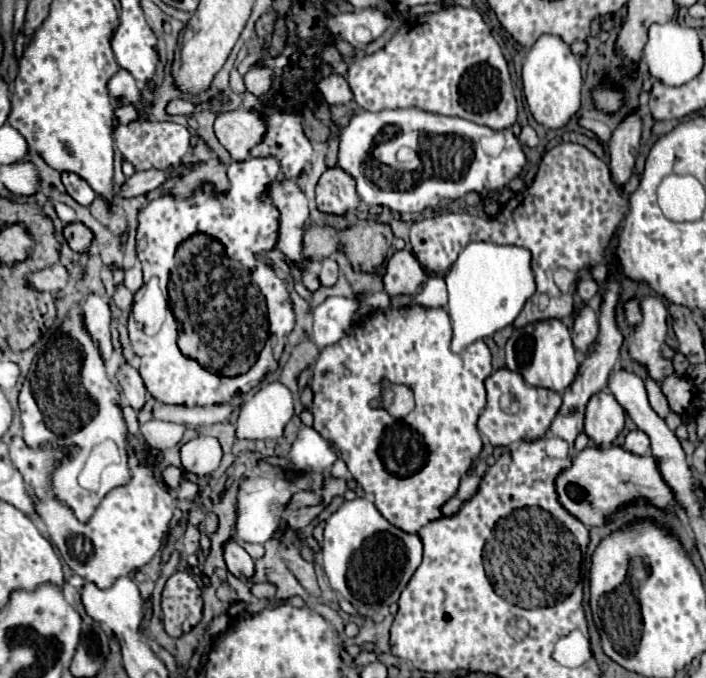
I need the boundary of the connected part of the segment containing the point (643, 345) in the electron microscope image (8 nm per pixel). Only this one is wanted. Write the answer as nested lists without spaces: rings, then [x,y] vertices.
[[[643,296],[639,300],[639,308],[643,318],[635,326],[633,342],[629,342],[629,354],[633,360],[647,366],[647,372],[655,382],[661,382],[665,376],[673,374],[671,362],[661,356],[661,346],[667,336],[667,308],[655,296]]]

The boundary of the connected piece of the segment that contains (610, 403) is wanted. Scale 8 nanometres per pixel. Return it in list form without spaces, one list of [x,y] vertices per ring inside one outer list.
[[[607,390],[591,396],[585,412],[585,432],[595,444],[611,444],[625,424],[625,410]]]

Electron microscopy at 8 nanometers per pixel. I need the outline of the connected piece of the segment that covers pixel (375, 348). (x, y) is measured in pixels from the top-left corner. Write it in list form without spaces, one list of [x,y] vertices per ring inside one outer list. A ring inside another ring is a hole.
[[[411,304],[407,308],[399,308],[399,310],[387,310],[387,312],[379,312],[373,318],[369,318],[363,324],[355,324],[337,344],[323,348],[323,352],[317,358],[315,364],[315,372],[313,372],[313,406],[311,406],[311,414],[315,416],[315,424],[313,428],[317,428],[317,432],[321,432],[321,436],[325,436],[339,452],[339,456],[343,456],[351,476],[361,484],[361,488],[367,494],[375,496],[375,506],[377,510],[397,528],[405,530],[405,532],[419,532],[419,528],[423,528],[427,522],[433,522],[437,518],[441,518],[441,506],[455,496],[457,488],[459,488],[459,480],[461,476],[471,468],[471,462],[477,458],[477,454],[481,452],[481,436],[477,432],[477,416],[481,414],[483,406],[485,406],[485,378],[491,374],[491,352],[487,348],[487,344],[483,340],[477,340],[473,344],[469,344],[461,354],[453,354],[451,352],[451,320],[445,308],[425,308],[419,304]],[[383,384],[405,384],[407,388],[413,390],[415,396],[415,408],[405,416],[405,418],[393,418],[385,408],[375,406],[375,400],[381,398],[383,394]]]

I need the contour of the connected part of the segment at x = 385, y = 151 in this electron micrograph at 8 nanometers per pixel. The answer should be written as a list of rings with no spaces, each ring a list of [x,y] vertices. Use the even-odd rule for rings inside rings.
[[[421,108],[357,112],[339,134],[337,166],[355,180],[357,194],[367,206],[389,208],[395,214],[421,212],[429,206],[437,206],[443,198],[457,200],[469,192],[495,196],[521,172],[525,154],[513,132],[503,130],[503,152],[497,158],[487,156],[479,140],[491,132],[493,130],[487,126],[463,118],[431,114]],[[401,146],[417,152],[417,166],[411,162],[397,162],[395,154]]]

